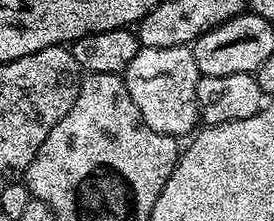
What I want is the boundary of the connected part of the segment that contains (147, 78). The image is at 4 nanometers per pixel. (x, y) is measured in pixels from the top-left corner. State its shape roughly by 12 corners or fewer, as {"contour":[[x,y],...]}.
{"contour":[[140,46],[122,77],[149,129],[200,126],[191,47]]}

